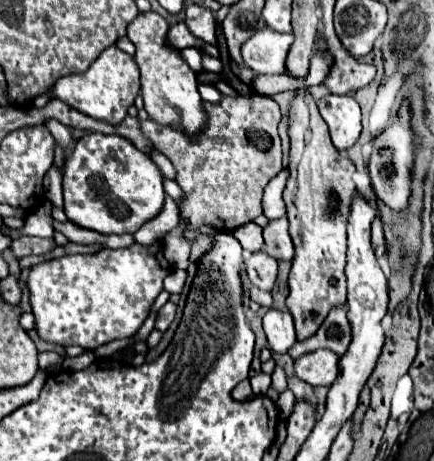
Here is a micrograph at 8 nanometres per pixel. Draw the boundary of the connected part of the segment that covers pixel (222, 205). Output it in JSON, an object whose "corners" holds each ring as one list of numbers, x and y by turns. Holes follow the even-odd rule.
{"corners":[[241,95,237,99,223,97,219,105,205,103,205,109,209,123,207,131,199,135,199,143,183,131,163,127,151,119,141,121,143,133,155,143,155,147,159,147,163,155,169,157,169,161,177,169,177,183,185,191,185,199,181,203,183,221,163,239,165,259,175,269,183,271,189,265,189,259,185,259,189,257,189,243,183,239,185,223,189,223,195,231,203,223,219,231,233,231,253,221,263,213,261,197,265,185,281,171,281,139,277,133,281,113,273,99,261,95,251,95,249,99],[249,131,271,135,271,139,275,139,275,143,271,143,271,151,259,151,249,141]]}

